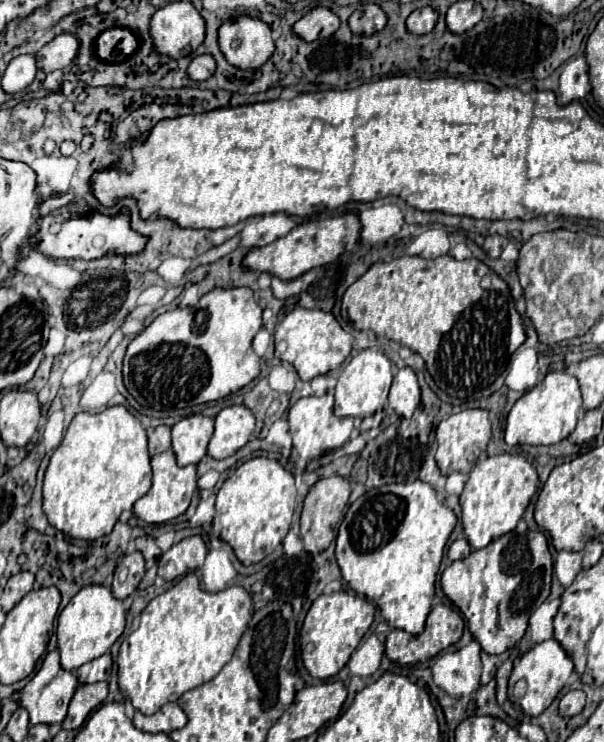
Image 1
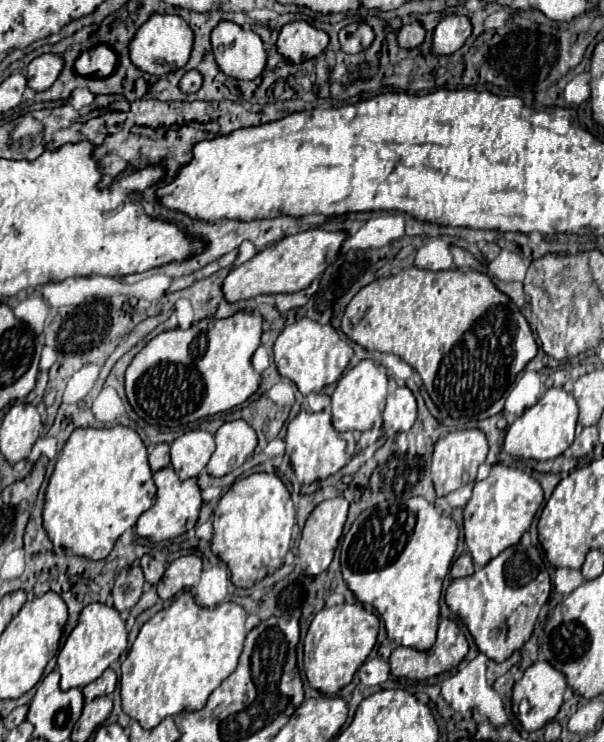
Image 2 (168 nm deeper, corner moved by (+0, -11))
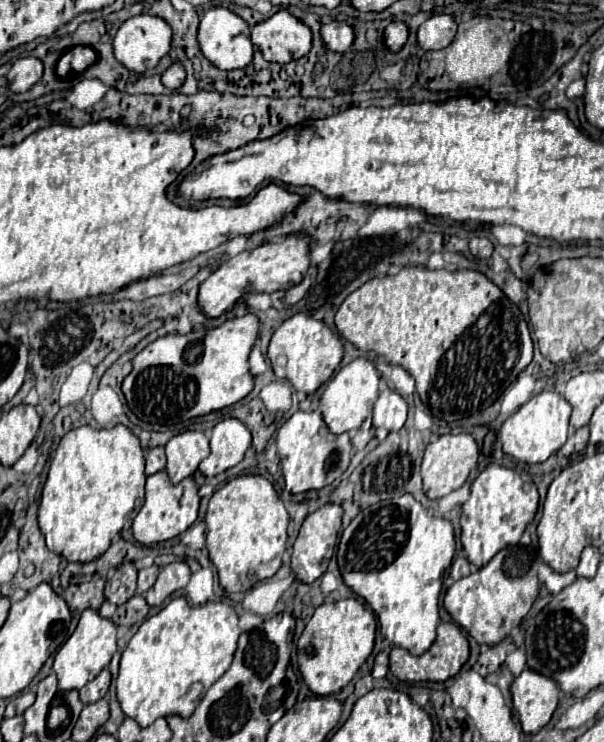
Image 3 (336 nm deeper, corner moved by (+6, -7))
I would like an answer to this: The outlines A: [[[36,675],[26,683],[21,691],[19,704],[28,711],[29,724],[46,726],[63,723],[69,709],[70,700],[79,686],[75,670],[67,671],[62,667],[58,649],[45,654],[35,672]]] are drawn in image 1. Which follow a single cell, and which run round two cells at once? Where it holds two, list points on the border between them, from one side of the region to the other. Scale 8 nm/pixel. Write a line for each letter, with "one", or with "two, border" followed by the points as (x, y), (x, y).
A: one

